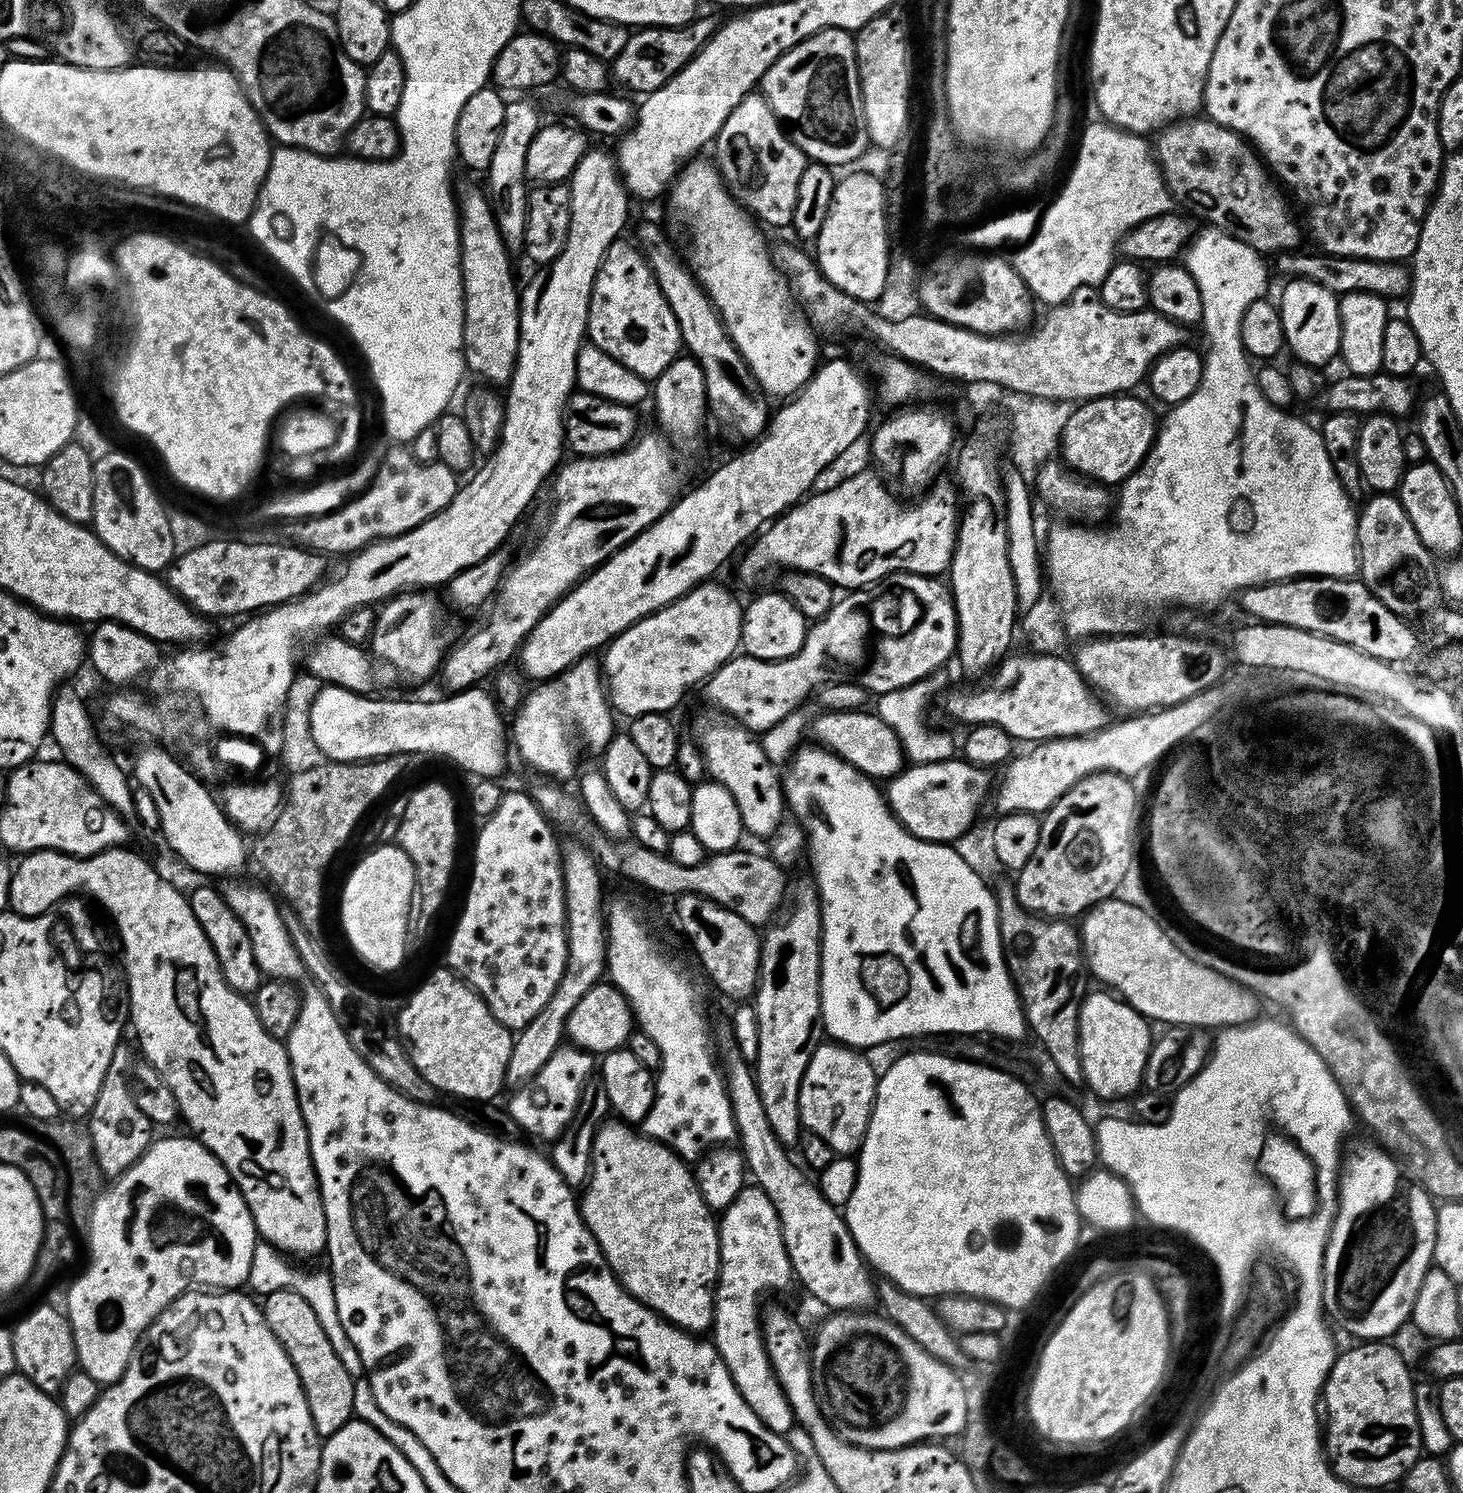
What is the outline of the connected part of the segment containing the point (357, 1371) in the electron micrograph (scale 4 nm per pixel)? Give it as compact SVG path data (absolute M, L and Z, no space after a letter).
M259 1241L255 1246L251 1268L246 1279L247 1285L250 1284L251 1286L249 1286L249 1289L258 1296L265 1296L273 1293L274 1290L290 1287L302 1294L302 1298L306 1298L306 1302L310 1303L310 1306L314 1306L314 1314L317 1315L318 1322L322 1324L322 1328L326 1331L326 1336L329 1338L334 1352L338 1354L338 1358L346 1367L346 1372L350 1374L353 1380L361 1379L365 1375L364 1364L361 1362L357 1348L353 1346L349 1336L342 1328L341 1319L338 1318L331 1275L327 1271L298 1272L290 1263L292 1262L279 1249L264 1241Z

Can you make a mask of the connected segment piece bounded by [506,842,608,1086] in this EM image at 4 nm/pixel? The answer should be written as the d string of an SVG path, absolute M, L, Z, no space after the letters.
M583 843L572 844L563 849L564 865L564 901L566 902L566 918L568 919L568 961L560 984L550 994L550 1002L538 1010L534 1018L515 1033L510 1062L508 1063L507 1083L512 1086L524 1084L542 1066L546 1066L550 1054L565 1043L566 1029L570 1010L578 1006L582 994L590 990L590 986L601 983L608 962L608 933L606 931L606 899L604 900L604 884L600 881L602 868Z

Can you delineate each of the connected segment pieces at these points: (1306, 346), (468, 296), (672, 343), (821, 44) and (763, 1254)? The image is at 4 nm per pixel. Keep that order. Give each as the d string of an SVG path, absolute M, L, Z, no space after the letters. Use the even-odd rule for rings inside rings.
M1309 280L1288 282L1278 299L1284 343L1302 364L1325 366L1337 359L1340 350L1340 302L1337 296Z
M470 192L458 204L460 273L463 280L463 344L465 367L491 385L510 381L520 336L519 291L514 284L507 244L497 228L495 212L481 192Z
M617 238L606 250L592 287L586 336L610 358L645 378L660 376L681 355L679 324L635 243L627 244L624 238Z
M827 28L806 38L788 52L783 52L774 62L774 66L766 70L762 81L764 101L772 107L772 112L784 125L788 137L804 151L809 161L818 164L829 166L852 164L867 148L870 148L868 132L856 128L844 104L844 102L858 102L856 110L863 110L859 62L848 60L848 56L856 56L853 33ZM840 56L845 59L844 62L848 62L850 74L838 74ZM844 82L854 82L852 84L854 100L844 100L842 96Z
M745 1186L740 1193L719 1213L720 1229L720 1277L716 1279L716 1305L712 1307L711 1343L716 1346L716 1353L722 1358L738 1394L758 1414L758 1418L770 1430L787 1434L794 1427L790 1402L779 1384L771 1360L767 1354L764 1333L761 1332L761 1307L767 1292L784 1292L794 1284L792 1263L784 1241L784 1227L780 1221L780 1212L774 1210L774 1202L759 1186Z

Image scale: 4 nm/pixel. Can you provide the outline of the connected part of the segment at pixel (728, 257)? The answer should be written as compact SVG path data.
M700 159L689 160L677 172L666 196L673 214L688 227L688 244L692 247L690 271L711 300L725 331L752 373L753 380L769 397L791 397L812 379L818 367L821 356L820 348L816 345L817 333L803 311L794 307L788 282L776 267L770 248L764 245L764 236L756 229L757 221L730 191L719 167L711 159Z

